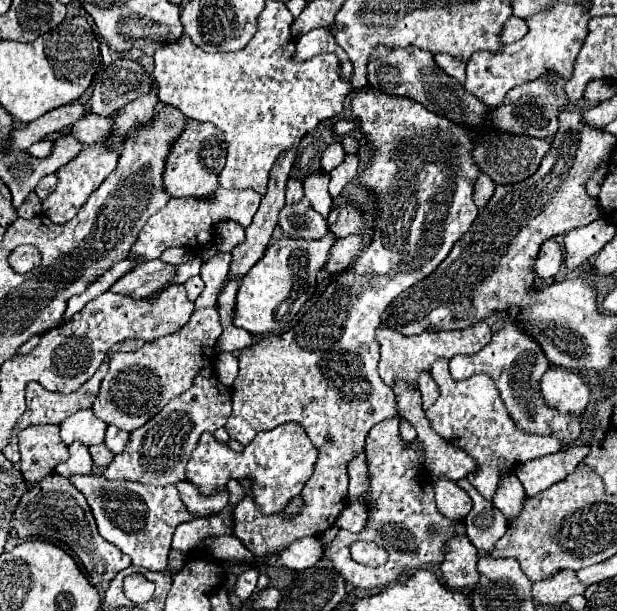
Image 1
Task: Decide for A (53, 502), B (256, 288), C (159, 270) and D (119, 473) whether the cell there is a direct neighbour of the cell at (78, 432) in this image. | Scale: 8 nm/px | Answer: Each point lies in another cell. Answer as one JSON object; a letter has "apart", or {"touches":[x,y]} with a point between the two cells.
{"A":"apart","B":"apart","C":"apart","D":"apart"}

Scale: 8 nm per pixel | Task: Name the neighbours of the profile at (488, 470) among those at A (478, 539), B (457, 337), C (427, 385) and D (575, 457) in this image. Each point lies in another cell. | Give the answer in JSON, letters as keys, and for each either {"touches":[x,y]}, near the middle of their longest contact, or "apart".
{"A":{"touches":[478,490]},"B":{"touches":[435,363]},"C":{"touches":[438,389]},"D":{"touches":[537,457]}}

